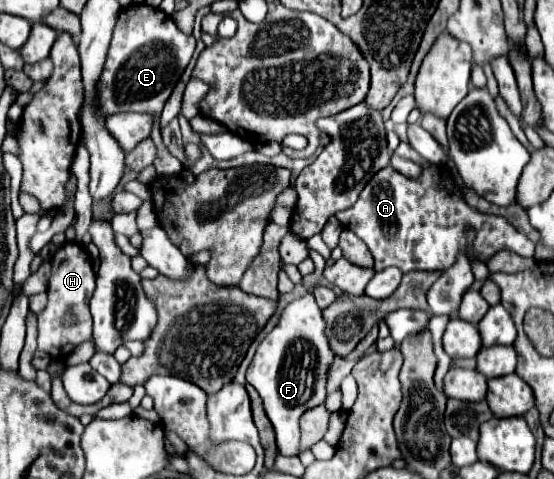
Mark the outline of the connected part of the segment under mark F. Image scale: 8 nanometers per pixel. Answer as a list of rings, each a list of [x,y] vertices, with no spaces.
[[[312,292],[288,304],[276,328],[262,340],[254,360],[246,372],[246,382],[252,384],[264,400],[264,410],[276,430],[276,444],[282,456],[296,456],[300,446],[300,416],[326,400],[326,372],[334,360],[334,352],[324,336],[322,312]]]

